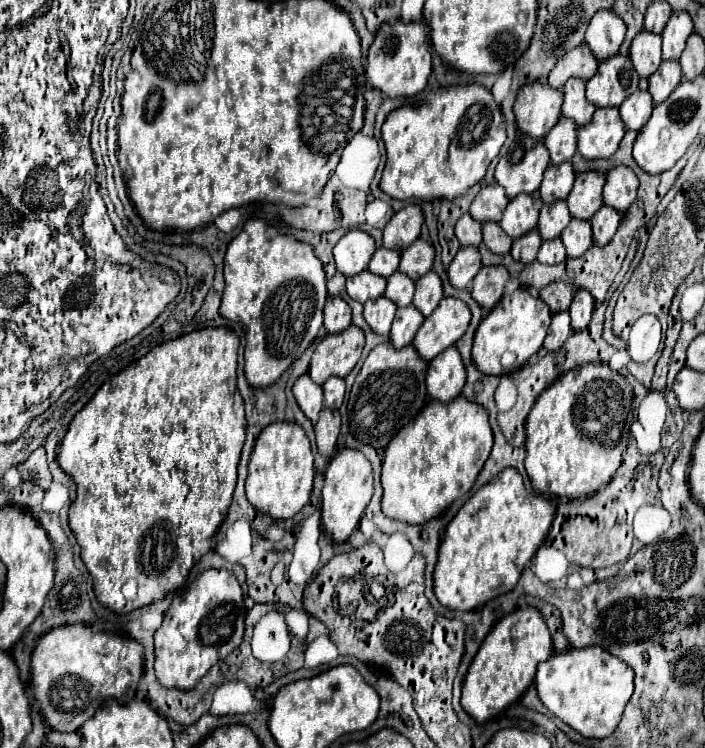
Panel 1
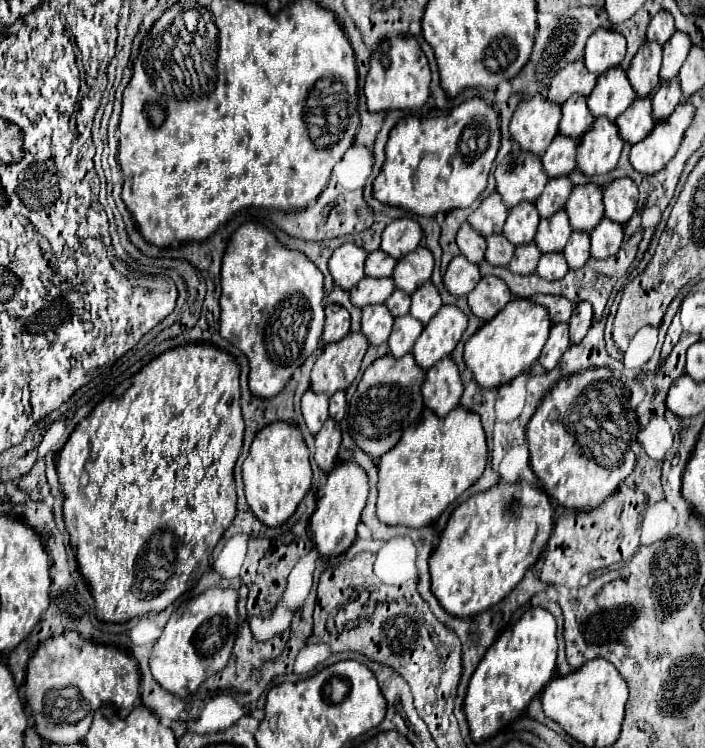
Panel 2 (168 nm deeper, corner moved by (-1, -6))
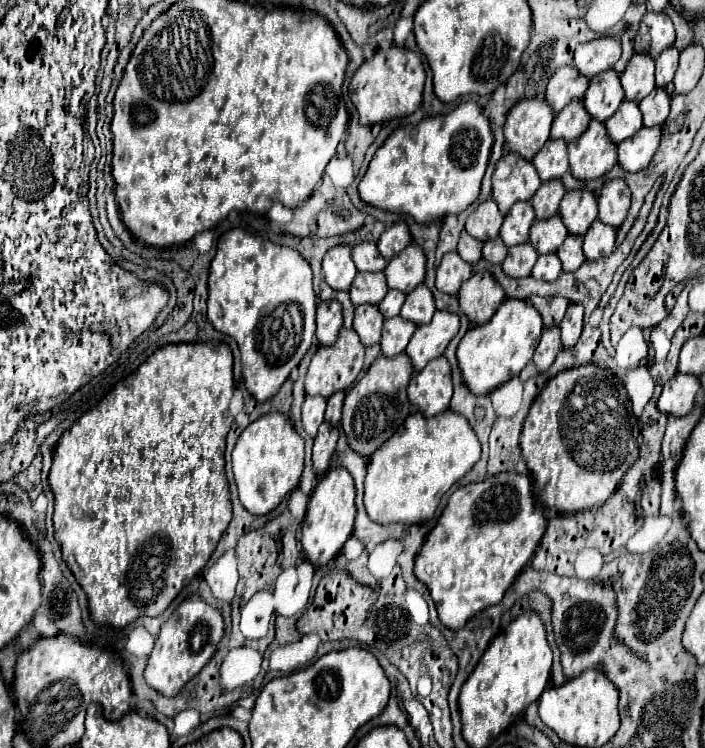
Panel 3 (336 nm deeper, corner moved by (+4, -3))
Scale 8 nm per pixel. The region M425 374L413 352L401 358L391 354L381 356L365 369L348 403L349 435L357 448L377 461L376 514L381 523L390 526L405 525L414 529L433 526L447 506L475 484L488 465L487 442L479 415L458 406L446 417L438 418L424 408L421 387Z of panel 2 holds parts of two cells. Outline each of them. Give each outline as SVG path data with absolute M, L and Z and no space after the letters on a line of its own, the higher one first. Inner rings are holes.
M413 352L401 358L391 354L381 356L365 369L346 414L349 435L357 448L378 461L381 455L393 450L408 427L418 423L424 410L421 387L425 374Z
M458 406L444 418L438 418L431 410L424 408L418 423L408 427L393 450L381 455L377 461L376 514L381 523L394 526L405 525L414 529L433 526L447 506L483 475L488 465L488 448L485 431L479 415Z

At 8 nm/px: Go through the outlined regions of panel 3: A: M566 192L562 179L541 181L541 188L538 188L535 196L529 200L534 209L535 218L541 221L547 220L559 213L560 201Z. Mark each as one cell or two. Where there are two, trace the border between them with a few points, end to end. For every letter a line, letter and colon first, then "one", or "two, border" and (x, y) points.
A: one

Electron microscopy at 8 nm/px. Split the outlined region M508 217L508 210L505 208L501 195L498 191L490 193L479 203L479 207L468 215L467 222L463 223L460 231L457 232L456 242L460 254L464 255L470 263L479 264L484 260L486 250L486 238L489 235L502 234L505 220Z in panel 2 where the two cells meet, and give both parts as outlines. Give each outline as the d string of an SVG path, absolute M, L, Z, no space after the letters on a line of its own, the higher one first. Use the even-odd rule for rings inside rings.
M495 191L480 201L479 207L468 215L467 222L483 238L487 238L489 235L502 234L507 217L508 210L501 195Z
M468 222L463 223L456 236L460 254L464 255L470 263L479 264L484 260L486 238L472 229Z

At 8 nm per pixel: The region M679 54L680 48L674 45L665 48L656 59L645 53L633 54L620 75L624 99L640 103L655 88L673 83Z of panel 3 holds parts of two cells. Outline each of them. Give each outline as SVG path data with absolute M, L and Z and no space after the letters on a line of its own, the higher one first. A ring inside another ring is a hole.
M672 45L665 48L655 59L656 87L666 87L673 83L676 69L679 65L680 48Z
M635 53L628 60L627 67L620 75L624 99L642 102L655 90L655 58L645 53Z

